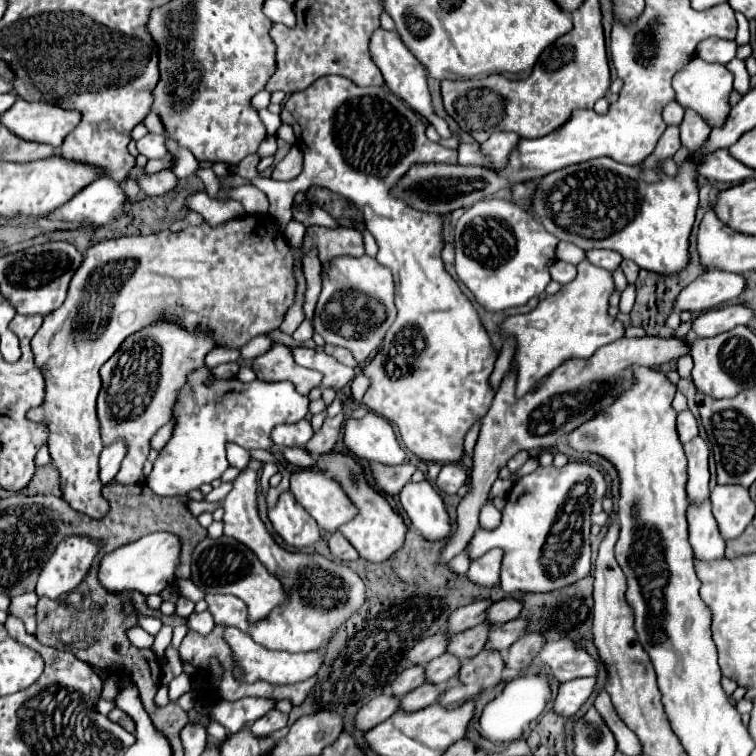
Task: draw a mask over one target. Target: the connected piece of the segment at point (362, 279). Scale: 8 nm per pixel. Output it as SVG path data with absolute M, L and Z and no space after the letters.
M339 257L323 265L323 291L317 301L313 329L325 343L345 347L353 353L359 365L367 363L369 357L381 347L387 329L397 317L393 303L395 283L391 271L379 265L377 259L363 257Z

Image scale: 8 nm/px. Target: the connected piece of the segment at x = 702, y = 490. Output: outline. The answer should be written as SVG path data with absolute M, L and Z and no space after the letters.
M695 437L691 443L685 443L683 447L689 461L687 495L693 505L699 505L711 497L711 491L709 491L710 449L701 437Z

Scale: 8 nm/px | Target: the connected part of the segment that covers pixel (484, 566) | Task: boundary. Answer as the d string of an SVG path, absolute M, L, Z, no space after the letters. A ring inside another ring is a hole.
M491 549L479 559L475 559L467 571L467 577L473 583L479 583L483 587L493 587L499 583L499 569L503 561L503 551L501 549Z

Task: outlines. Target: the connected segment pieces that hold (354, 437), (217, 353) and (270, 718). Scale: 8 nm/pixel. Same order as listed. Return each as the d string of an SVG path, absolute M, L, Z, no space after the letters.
M371 411L363 419L349 417L345 421L343 441L355 457L365 461L381 465L401 465L405 461L405 451L391 423Z
M215 347L213 351L209 351L209 353L207 353L205 363L207 363L209 367L217 367L217 365L221 365L221 363L239 361L239 357L241 357L241 353L239 353L239 351L235 351L235 349L223 349L223 347Z
M271 709L265 717L261 717L259 721L255 721L255 723L251 725L251 733L257 735L257 737L267 737L267 735L283 729L285 725L287 725L287 715Z

